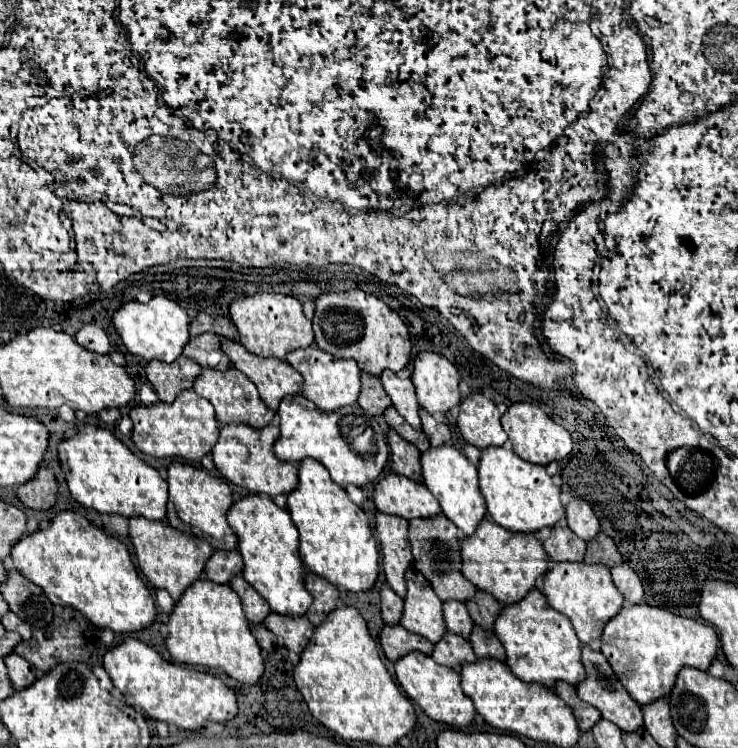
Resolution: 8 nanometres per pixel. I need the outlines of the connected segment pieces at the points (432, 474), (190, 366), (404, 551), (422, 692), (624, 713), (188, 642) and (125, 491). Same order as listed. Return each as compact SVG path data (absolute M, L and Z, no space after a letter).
M443 444L443 446L431 446L429 450L421 452L421 474L423 474L423 484L431 490L431 494L439 500L441 512L465 534L471 536L475 532L475 526L483 520L487 508L485 500L479 494L479 480L477 480L477 468L453 446L453 444Z
M179 356L175 364L163 364L161 360L151 360L145 368L147 380L159 394L159 400L173 402L175 396L193 386L193 378L201 372L201 366L189 360L187 356Z
M375 512L375 536L383 554L383 570L391 588L403 598L405 580L403 574L413 562L409 538L407 538L407 520L399 516L387 516Z
M409 652L407 656L395 662L395 676L405 694L433 720L445 722L457 728L465 728L471 724L475 716L475 708L469 696L463 694L459 686L459 674L453 668L439 666L431 656L423 656L423 652Z
M583 646L581 660L583 660L583 668L587 672L587 680L583 680L583 684L575 686L579 698L585 700L587 704L595 706L605 720L611 720L613 724L617 724L625 732L633 732L633 730L641 728L643 726L641 706L631 702L631 696L627 696L627 690L619 684L619 678L615 676L615 672L613 672L611 664L607 662L607 658L599 650L591 650L589 646Z
M195 580L173 606L167 622L167 650L181 664L209 666L227 672L231 678L255 684L263 674L261 648L251 636L249 622L243 616L241 600L227 584Z
M81 424L75 436L63 438L57 448L57 458L65 474L71 496L97 512L121 514L125 518L145 516L149 520L163 520L167 510L167 482L161 474L135 456L109 430Z

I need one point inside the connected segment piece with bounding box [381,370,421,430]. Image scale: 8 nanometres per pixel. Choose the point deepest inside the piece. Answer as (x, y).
(400, 390)

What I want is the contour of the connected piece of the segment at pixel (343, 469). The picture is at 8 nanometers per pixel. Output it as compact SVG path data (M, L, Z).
M301 394L285 396L277 410L281 434L273 444L273 452L279 460L297 464L303 458L319 460L331 474L331 478L339 484L355 484L365 486L379 478L383 466L389 458L389 446L385 438L385 430L379 420L371 414L365 414L357 404L349 404L337 408L333 412L319 410L311 400Z

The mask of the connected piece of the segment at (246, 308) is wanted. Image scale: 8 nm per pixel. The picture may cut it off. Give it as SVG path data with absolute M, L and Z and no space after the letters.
M257 292L253 296L235 298L229 304L229 314L239 330L239 342L257 356L275 356L283 360L287 352L315 344L311 320L305 318L301 304L295 296Z

